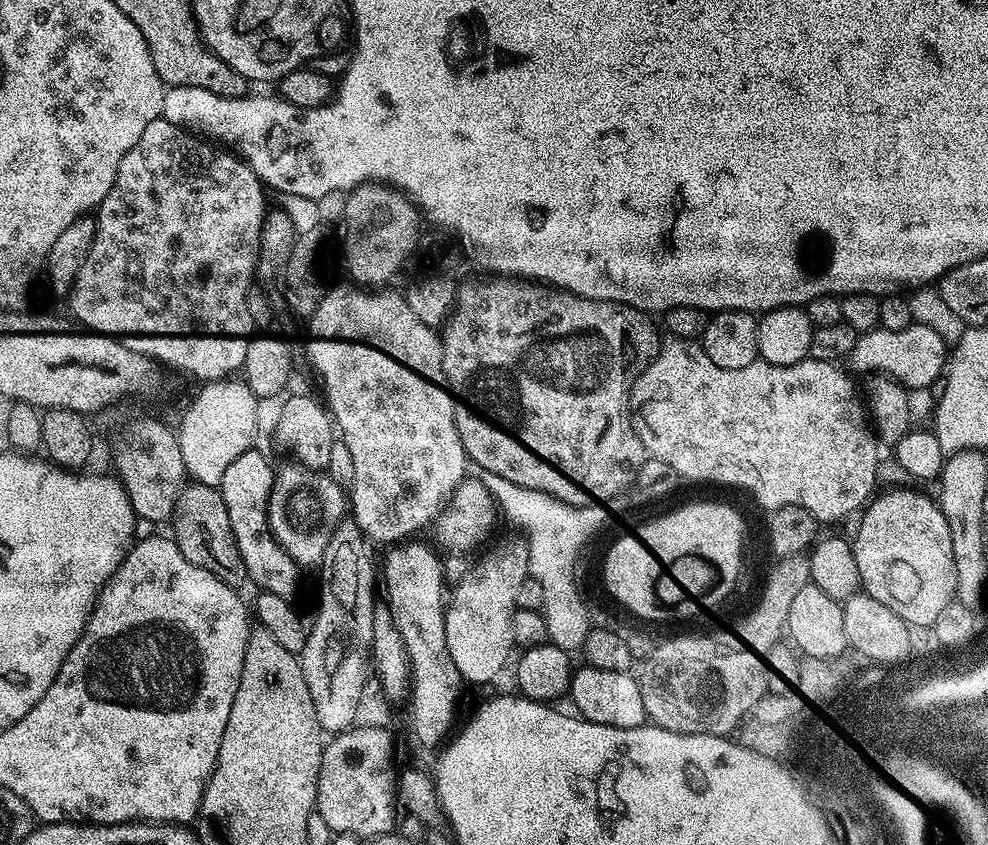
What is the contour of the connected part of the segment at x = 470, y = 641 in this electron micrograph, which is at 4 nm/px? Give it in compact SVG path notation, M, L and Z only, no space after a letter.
M504 540L496 544L484 557L473 563L462 579L455 581L446 600L446 650L458 666L461 681L488 684L508 664L508 655L514 649L512 616L516 613L518 589L529 575L528 541Z

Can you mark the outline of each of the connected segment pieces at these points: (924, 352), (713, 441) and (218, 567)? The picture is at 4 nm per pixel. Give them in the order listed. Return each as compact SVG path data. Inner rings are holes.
M913 322L906 326L906 330L886 330L878 327L873 332L857 335L850 364L864 372L863 374L880 373L890 376L909 390L928 390L945 375L949 357L949 345L938 330Z
M677 340L667 350L661 348L642 370L628 400L632 424L649 457L674 466L685 481L709 480L749 488L765 510L802 506L821 525L844 520L867 505L874 492L882 448L857 385L852 385L839 363L809 358L794 366L774 366L758 359L742 370L722 370L706 358L688 362L686 350L684 340Z
M189 483L177 500L176 509L170 519L171 526L171 535L178 550L182 550L186 557L186 562L194 562L194 566L210 570L214 578L226 582L234 589L239 589L240 584L249 583L246 562L242 562L242 554L234 538L234 526L230 526L230 514L226 514L226 502L222 502L219 487Z

